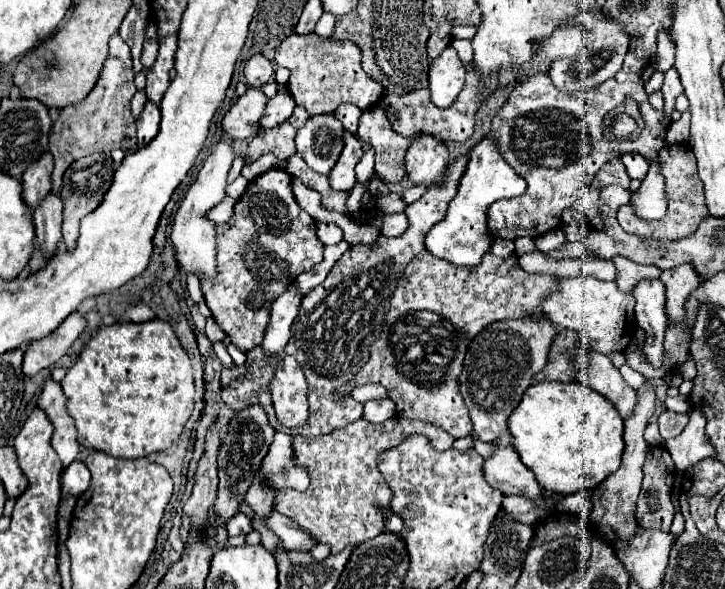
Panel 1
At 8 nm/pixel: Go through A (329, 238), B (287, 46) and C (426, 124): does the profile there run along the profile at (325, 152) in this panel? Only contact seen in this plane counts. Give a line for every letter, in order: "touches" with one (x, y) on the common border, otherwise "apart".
A: apart
B: touches (321, 114)
C: apart

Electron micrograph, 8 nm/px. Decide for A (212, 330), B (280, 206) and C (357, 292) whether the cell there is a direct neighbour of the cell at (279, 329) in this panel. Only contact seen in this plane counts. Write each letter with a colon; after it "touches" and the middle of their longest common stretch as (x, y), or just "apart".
A: apart
B: touches (270, 311)
C: touches (289, 338)

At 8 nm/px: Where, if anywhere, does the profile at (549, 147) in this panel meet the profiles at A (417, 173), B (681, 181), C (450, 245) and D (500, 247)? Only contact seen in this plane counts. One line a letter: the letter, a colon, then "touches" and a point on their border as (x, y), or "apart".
A: apart
B: touches (660, 152)
C: touches (508, 197)
D: touches (504, 239)

